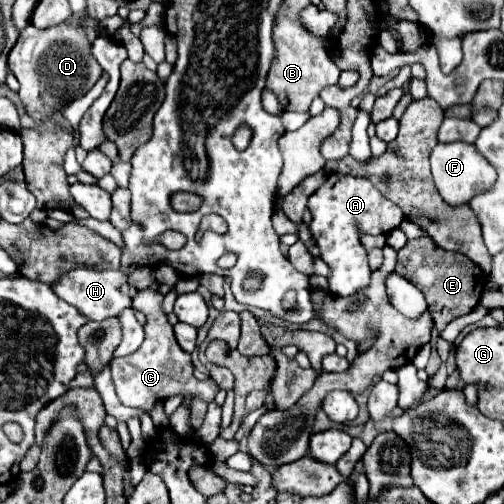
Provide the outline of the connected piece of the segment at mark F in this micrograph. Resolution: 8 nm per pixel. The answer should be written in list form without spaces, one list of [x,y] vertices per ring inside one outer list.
[[[452,142],[452,144],[436,144],[436,148],[430,154],[434,184],[450,206],[462,206],[468,204],[474,194],[482,194],[482,190],[490,190],[496,182],[496,170],[486,162],[486,158],[474,148],[474,144],[466,142]]]

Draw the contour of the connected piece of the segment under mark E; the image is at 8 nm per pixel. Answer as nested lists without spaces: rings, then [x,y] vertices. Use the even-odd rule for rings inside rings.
[[[420,236],[416,240],[408,240],[404,248],[398,250],[398,274],[406,274],[416,288],[420,288],[426,296],[428,310],[432,314],[434,326],[438,332],[446,328],[454,318],[468,314],[480,300],[480,294],[486,286],[486,276],[478,264],[458,252],[440,250],[440,246],[430,236]]]

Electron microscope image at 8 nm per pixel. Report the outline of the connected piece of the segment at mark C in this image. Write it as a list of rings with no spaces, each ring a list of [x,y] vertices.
[[[156,286],[140,290],[138,296],[132,300],[132,306],[146,314],[146,324],[144,324],[146,338],[144,338],[142,346],[136,352],[132,352],[130,356],[124,356],[124,358],[114,358],[110,362],[118,398],[126,406],[142,408],[146,412],[150,412],[158,402],[164,402],[164,400],[168,400],[172,396],[200,398],[204,402],[212,402],[216,392],[218,392],[218,386],[212,384],[210,380],[200,382],[194,376],[192,358],[190,358],[190,354],[186,354],[178,346],[178,342],[174,338],[172,324],[168,322],[168,316],[162,310],[162,300],[164,300],[164,296],[156,290]]]

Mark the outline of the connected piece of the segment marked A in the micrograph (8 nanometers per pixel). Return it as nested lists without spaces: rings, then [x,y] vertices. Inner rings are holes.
[[[338,172],[330,174],[330,178],[308,198],[308,210],[312,214],[310,232],[320,248],[320,258],[330,268],[330,290],[338,296],[348,296],[360,288],[366,288],[372,270],[368,266],[360,234],[388,234],[404,220],[402,210],[384,198],[370,180],[360,176],[344,176]]]

